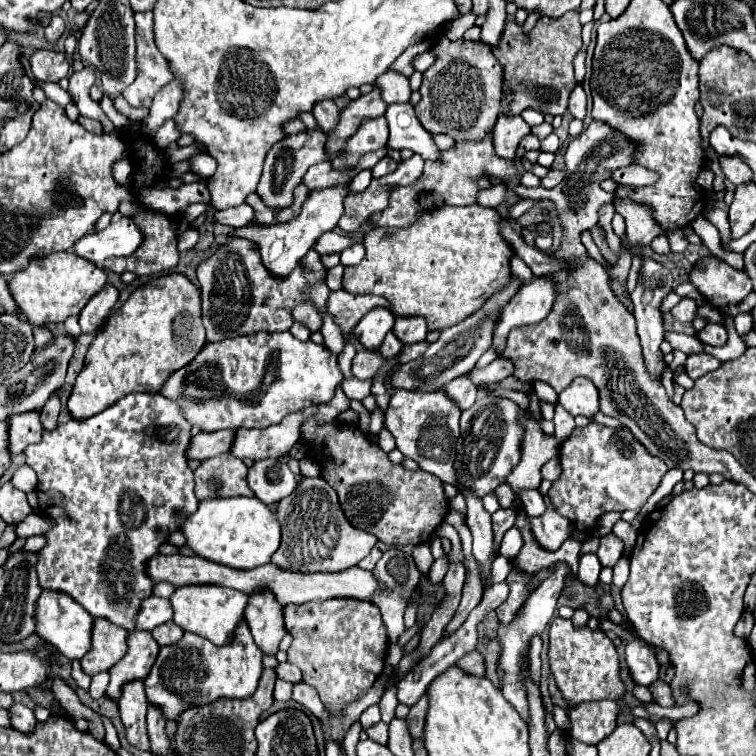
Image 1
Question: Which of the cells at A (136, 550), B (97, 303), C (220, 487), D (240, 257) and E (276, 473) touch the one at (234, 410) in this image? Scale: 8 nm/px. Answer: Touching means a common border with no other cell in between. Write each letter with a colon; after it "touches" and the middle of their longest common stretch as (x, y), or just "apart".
A: touches (179, 406)
B: apart
C: apart
D: touches (248, 333)
E: apart

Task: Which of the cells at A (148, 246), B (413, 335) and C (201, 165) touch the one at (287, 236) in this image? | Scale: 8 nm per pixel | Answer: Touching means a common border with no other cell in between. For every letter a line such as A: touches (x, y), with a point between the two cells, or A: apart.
A: apart
B: apart
C: apart

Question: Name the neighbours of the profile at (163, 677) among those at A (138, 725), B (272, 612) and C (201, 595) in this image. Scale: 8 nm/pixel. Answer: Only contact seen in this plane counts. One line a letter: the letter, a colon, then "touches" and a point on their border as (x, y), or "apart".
A: touches (144, 693)
B: touches (252, 637)
C: touches (211, 641)

